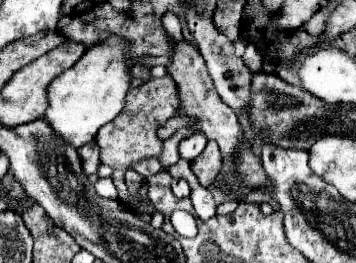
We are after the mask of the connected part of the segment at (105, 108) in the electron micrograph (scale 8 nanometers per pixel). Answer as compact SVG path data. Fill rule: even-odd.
M114 36L104 44L88 48L70 70L62 72L52 80L52 84L48 84L48 108L42 118L64 142L80 148L94 140L102 124L108 124L120 114L124 108L124 96L130 88L126 52L128 44Z

